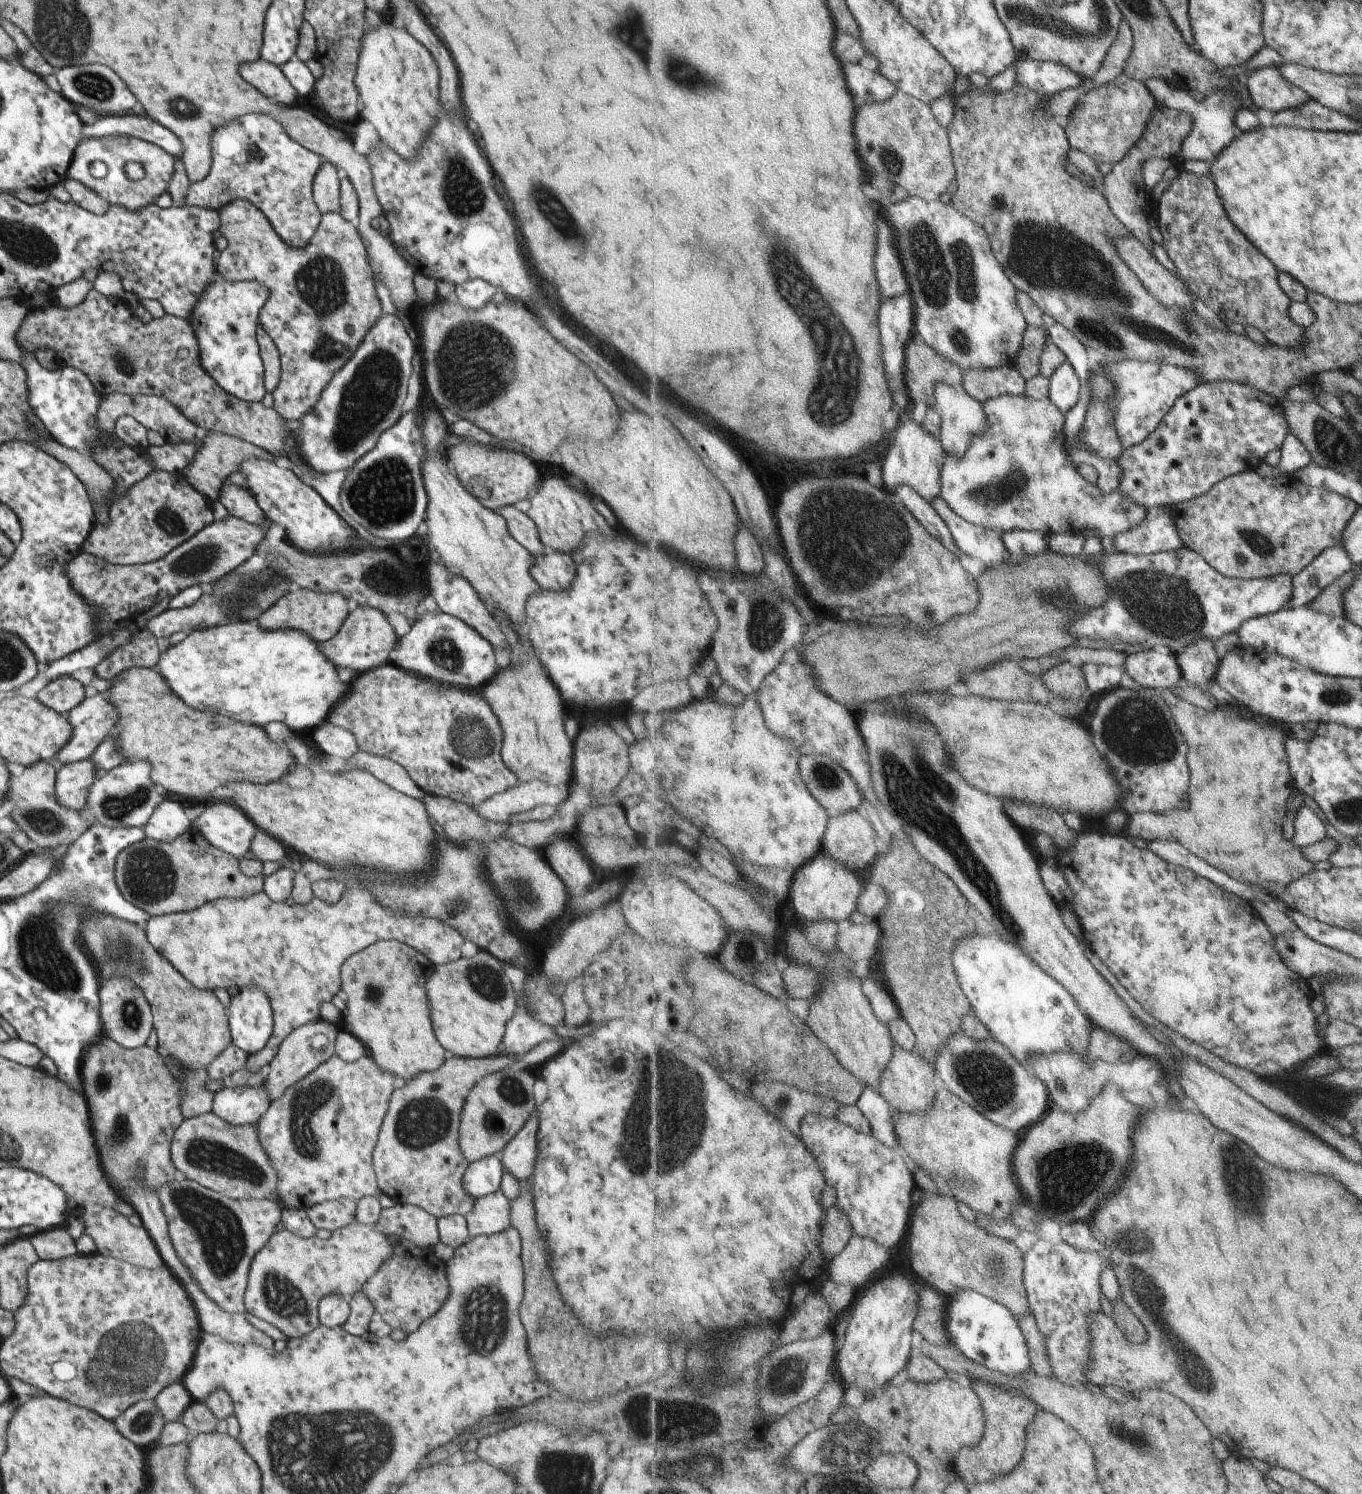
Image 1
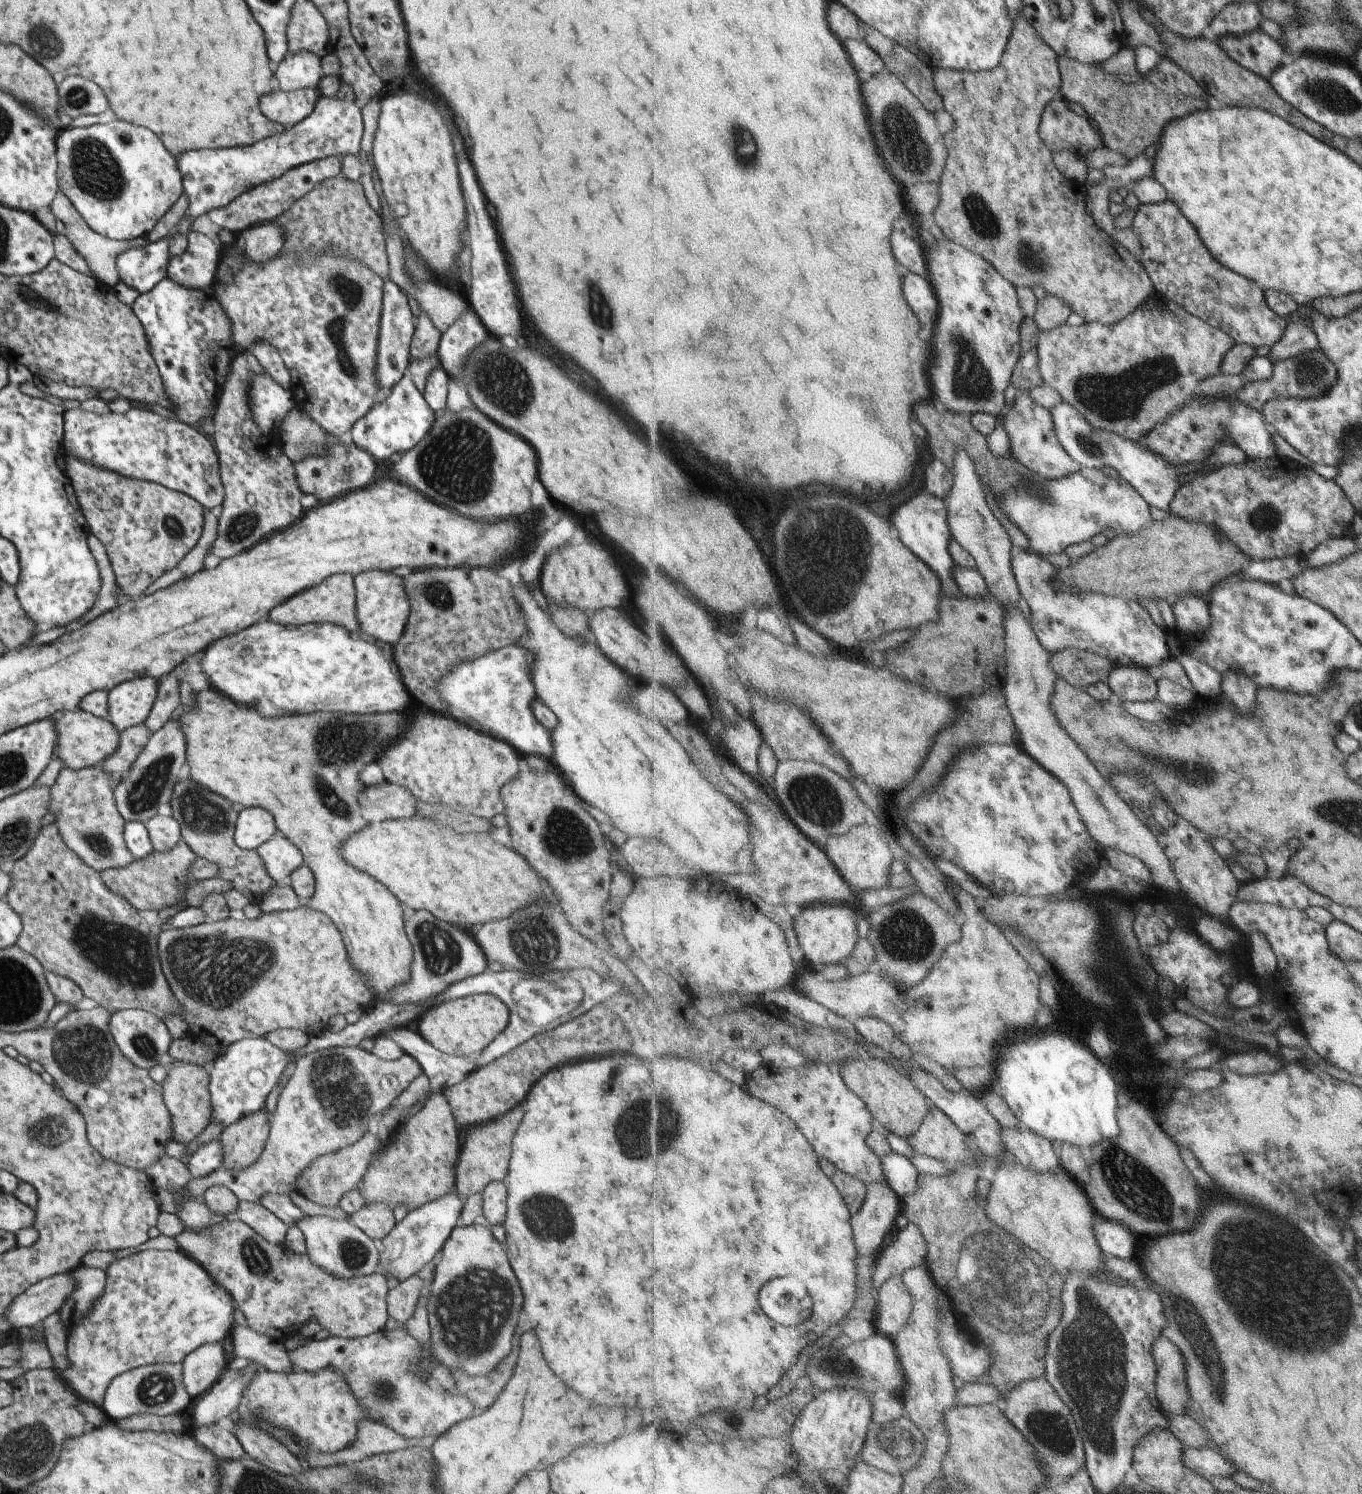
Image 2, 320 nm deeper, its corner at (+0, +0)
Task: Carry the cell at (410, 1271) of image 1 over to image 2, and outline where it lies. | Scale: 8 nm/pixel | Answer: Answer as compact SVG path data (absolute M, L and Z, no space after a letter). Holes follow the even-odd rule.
M416 1275L399 1280L386 1293L386 1312L399 1326L411 1318L422 1296L424 1280Z

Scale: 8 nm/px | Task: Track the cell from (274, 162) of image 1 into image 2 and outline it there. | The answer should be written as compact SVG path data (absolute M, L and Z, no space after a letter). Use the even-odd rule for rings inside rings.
M329 156L323 159L316 159L298 166L293 166L289 170L285 170L279 178L263 182L258 186L253 186L244 192L241 192L229 204L221 206L221 208L211 208L205 212L206 218L217 224L220 229L230 231L233 235L239 234L241 231L250 229L251 227L271 222L289 210L289 206L293 202L297 202L299 198L303 198L305 194L311 192L319 182L325 181L327 178L340 176L341 158L337 156Z

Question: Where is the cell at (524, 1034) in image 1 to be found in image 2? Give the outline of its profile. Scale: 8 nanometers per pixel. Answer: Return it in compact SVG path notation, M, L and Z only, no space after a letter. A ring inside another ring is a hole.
M403 1026L387 1028L381 1035L391 1038L403 1053L411 1056L419 1064L421 1073L425 1074L431 1092L417 1100L420 1107L429 1100L431 1094L442 1093L445 1088L459 1084L481 1066L475 1064L473 1058L455 1057L439 1052L416 1032L411 1032Z

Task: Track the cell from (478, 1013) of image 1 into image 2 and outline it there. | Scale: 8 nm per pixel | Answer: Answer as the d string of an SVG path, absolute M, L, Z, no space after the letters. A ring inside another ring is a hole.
M473 994L432 1005L417 1019L418 1035L439 1052L455 1057L477 1056L487 1048L509 1021L507 1006L491 994Z

